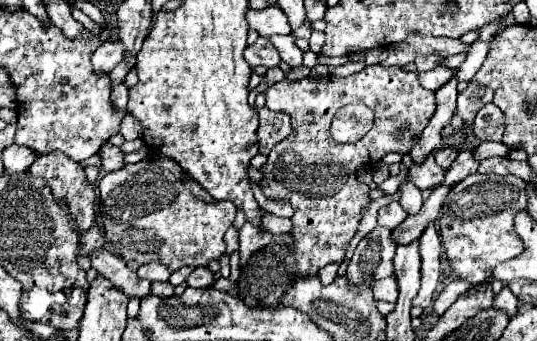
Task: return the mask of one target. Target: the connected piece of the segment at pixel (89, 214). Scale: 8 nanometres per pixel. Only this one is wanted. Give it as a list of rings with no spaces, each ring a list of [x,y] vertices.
[[[47,153],[47,155],[39,155],[39,159],[29,167],[33,177],[43,177],[47,181],[47,185],[51,187],[53,195],[59,197],[61,201],[67,203],[71,217],[77,223],[79,235],[83,235],[95,221],[95,211],[93,211],[93,201],[95,201],[95,189],[91,185],[87,185],[85,181],[85,173],[83,173],[83,165],[75,163],[73,159],[69,159],[65,153]]]

